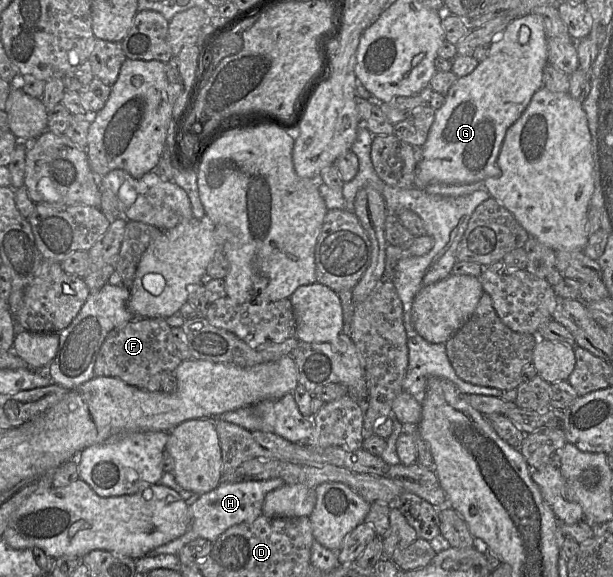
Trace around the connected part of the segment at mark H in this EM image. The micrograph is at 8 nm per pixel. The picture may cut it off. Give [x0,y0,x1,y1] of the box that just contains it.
[151,478,285,555]

